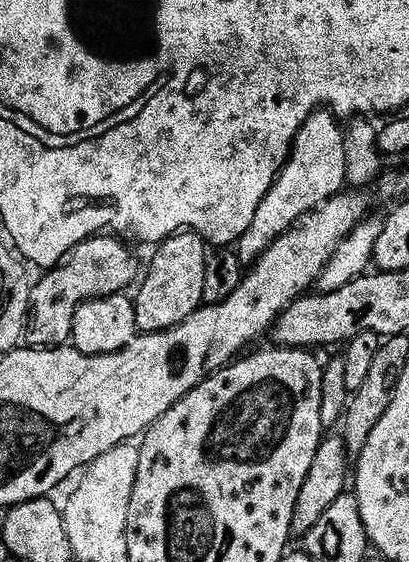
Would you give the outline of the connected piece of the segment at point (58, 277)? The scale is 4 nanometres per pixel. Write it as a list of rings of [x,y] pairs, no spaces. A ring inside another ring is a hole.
[[[95,236],[81,242],[57,268],[50,268],[39,282],[33,283],[30,291],[28,315],[28,342],[34,348],[57,348],[71,341],[70,333],[76,312],[84,302],[93,298],[107,298],[123,293],[126,285],[137,279],[140,266],[134,263],[125,241],[114,236]]]

